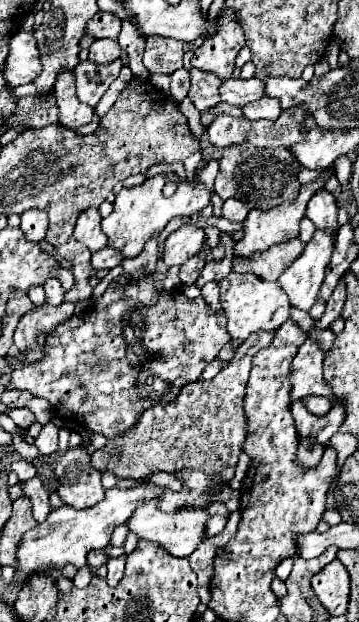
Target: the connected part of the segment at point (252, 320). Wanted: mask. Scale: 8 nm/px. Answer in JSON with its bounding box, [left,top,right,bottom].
[219,272,289,342]

